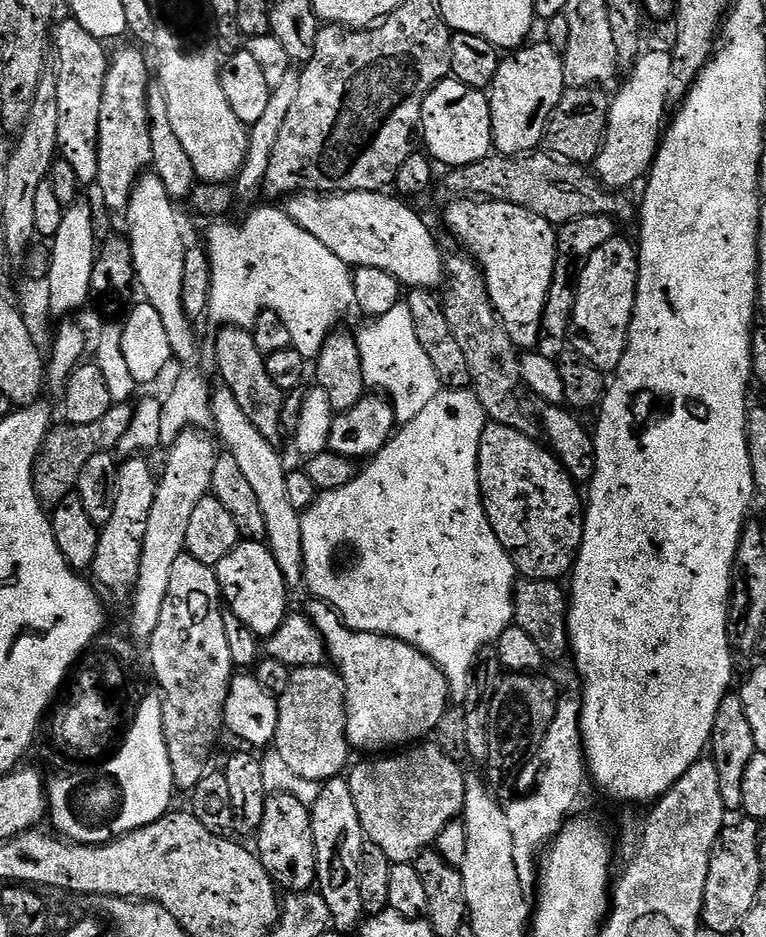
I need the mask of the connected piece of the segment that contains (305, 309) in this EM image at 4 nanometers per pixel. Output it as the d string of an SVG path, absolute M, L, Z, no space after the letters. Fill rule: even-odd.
M283 207L256 208L240 225L220 223L224 222L216 222L216 225L209 230L208 244L206 243L208 261L210 262L210 270L212 271L212 277L210 278L210 302L208 303L208 311L206 313L207 319L212 319L216 323L216 326L251 329L260 312L273 312L274 314L278 314L278 318L282 318L282 322L286 322L286 327L290 330L292 347L298 350L298 354L304 356L305 361L315 361L316 356L320 353L322 346L326 342L326 338L339 325L336 323L348 311L353 311L356 302L354 286L352 285L353 269L346 262L342 262L342 258L338 258L338 254L333 254L326 246L322 246L322 242L318 242L318 238L314 238L314 234L306 234L306 230L302 230L302 226L298 226L290 219Z

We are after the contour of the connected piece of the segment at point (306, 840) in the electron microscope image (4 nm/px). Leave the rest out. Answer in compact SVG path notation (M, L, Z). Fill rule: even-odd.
M272 792L266 799L262 826L254 834L255 840L254 851L270 874L273 884L288 894L306 892L317 887L316 847L309 805L298 802L298 798L285 792Z

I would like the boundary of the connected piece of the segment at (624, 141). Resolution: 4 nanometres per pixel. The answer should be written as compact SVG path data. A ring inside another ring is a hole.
M645 51L639 58L636 60L636 65L632 67L631 72L627 73L624 85L620 88L620 93L617 96L613 95L611 97L609 106L608 106L608 125L606 126L606 130L604 131L604 142L600 145L600 152L596 156L594 161L594 175L597 180L600 181L601 184L604 185L605 188L611 188L613 190L628 190L624 188L628 188L631 186L635 180L643 181L645 177L648 175L649 168L652 167L652 163L654 162L654 158L656 157L656 151L660 148L660 141L662 139L662 129L666 124L666 116L664 120L664 107L669 107L670 101L668 99L668 91L670 90L670 66L672 65L672 57L669 55L667 51L664 52L648 52Z

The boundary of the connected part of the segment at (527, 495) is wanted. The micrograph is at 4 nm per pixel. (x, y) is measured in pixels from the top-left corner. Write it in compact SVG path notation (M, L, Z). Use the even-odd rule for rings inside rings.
M491 422L484 425L484 433L480 439L478 446L478 478L480 479L480 497L484 503L486 510L486 518L490 522L490 526L494 530L494 534L498 534L498 542L502 542L502 546L506 550L506 554L510 554L510 558L514 562L517 573L521 577L529 580L554 580L557 582L563 581L571 573L572 566L576 562L576 555L580 552L580 543L582 542L582 534L584 533L584 509L582 496L578 491L578 485L572 476L563 466L560 461L552 455L551 451L539 439L522 434L513 428L507 428L501 424L493 424Z

